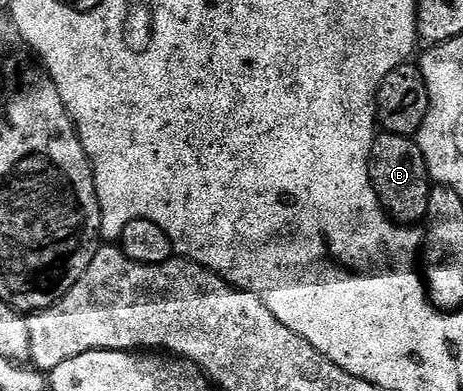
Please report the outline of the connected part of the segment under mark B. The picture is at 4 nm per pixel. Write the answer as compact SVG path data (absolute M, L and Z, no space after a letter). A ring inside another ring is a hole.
M378 133L373 139L369 157L369 175L382 208L394 222L421 224L428 219L431 179L423 152L413 138Z

